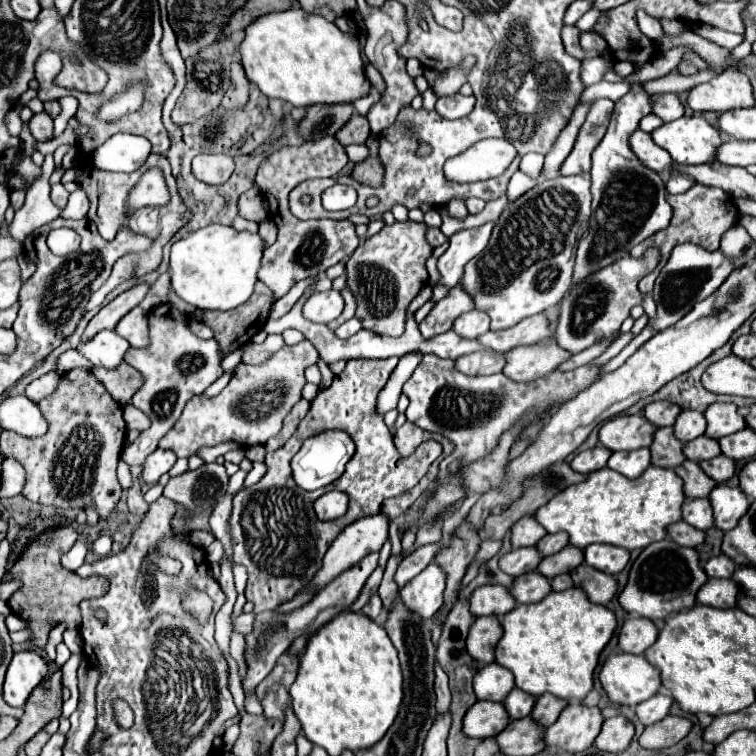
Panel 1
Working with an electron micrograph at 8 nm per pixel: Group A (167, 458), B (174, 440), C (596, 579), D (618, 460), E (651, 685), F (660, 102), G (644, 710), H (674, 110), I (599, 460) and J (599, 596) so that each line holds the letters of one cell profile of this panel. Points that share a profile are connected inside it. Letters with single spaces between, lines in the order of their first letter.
A
B
C J
D
E
F H
G
I

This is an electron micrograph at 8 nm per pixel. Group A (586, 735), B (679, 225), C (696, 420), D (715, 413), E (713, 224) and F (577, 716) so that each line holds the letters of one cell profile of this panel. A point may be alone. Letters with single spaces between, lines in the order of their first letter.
A F
B E
C
D

